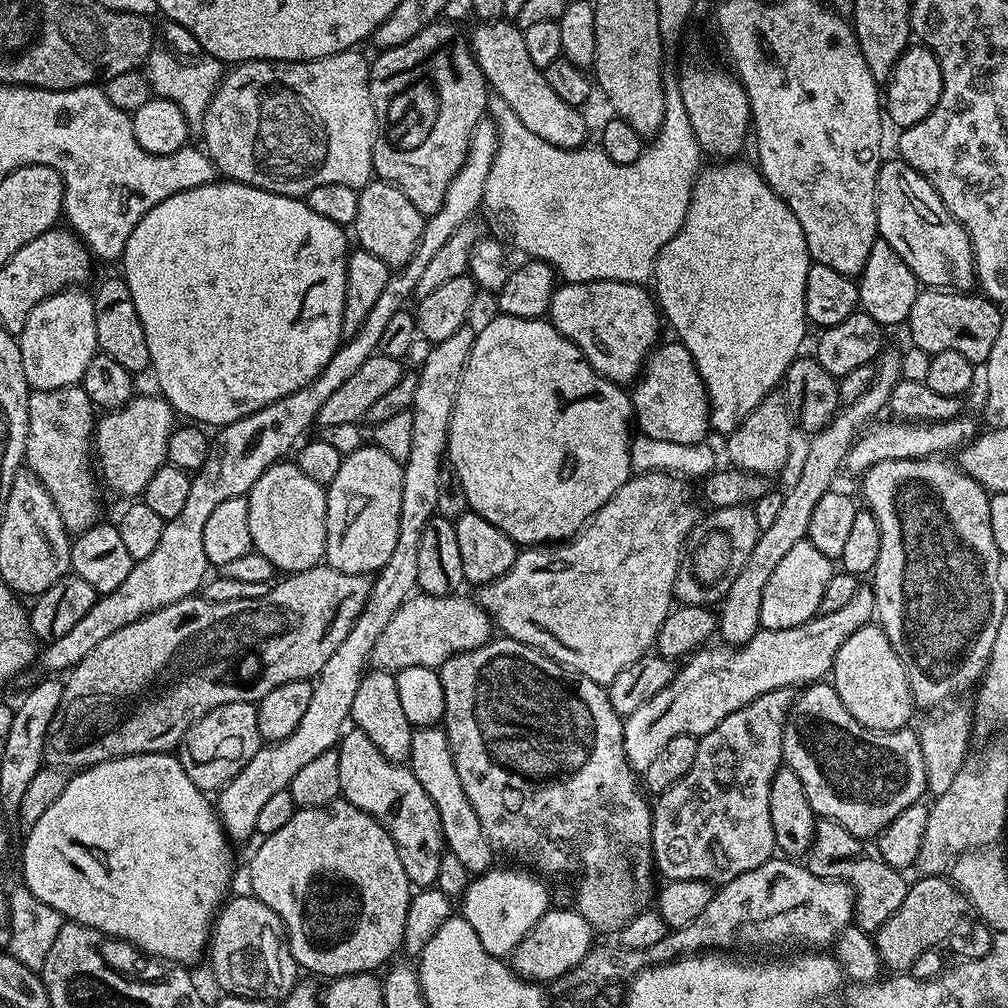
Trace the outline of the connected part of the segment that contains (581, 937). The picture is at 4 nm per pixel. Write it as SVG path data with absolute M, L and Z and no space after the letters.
M549 907L548 913L534 926L534 930L530 930L530 934L526 934L522 942L518 942L510 957L510 967L523 980L533 982L556 980L559 976L560 979L567 977L594 946L592 936L594 937L592 924L586 922L586 918L582 918L582 914L575 907Z

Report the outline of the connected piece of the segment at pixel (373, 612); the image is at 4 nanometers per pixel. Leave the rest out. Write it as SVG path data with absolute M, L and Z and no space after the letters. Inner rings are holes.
M465 326L450 334L450 338L427 349L429 352L424 356L424 365L418 368L418 391L414 394L410 409L414 418L414 439L410 441L410 458L403 464L402 514L398 518L398 542L394 545L386 566L375 573L370 598L366 598L362 614L358 614L354 626L350 626L350 634L342 638L342 646L338 646L338 650L330 654L326 666L322 666L320 673L311 681L310 706L306 706L306 714L302 714L298 726L294 726L294 734L279 742L268 742L261 746L258 754L254 754L248 765L225 788L220 789L215 797L214 807L229 841L236 842L253 835L264 803L278 790L287 788L294 774L298 774L298 770L302 770L306 762L318 758L318 754L333 751L339 745L352 714L354 693L357 692L358 682L371 659L374 642L378 642L378 634L382 634L390 618L394 618L404 601L417 591L418 545L422 543L422 530L426 530L426 522L437 515L438 470L446 460L448 427L454 410L454 398L458 394L458 382L466 370L476 334L475 327Z

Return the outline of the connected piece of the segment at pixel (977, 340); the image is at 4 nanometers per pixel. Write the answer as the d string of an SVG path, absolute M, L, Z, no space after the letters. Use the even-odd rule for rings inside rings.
M921 287L906 325L906 331L912 335L911 347L931 353L958 350L958 354L963 354L973 366L983 365L990 350L994 350L994 341L998 338L998 330L1002 330L1005 313L999 303L980 294L972 295L971 291Z

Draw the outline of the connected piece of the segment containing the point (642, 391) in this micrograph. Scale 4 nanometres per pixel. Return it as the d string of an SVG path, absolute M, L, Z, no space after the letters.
M671 342L672 344L661 343L659 346L653 348L652 353L648 356L648 361L644 363L644 370L640 373L638 379L635 381L634 387L631 389L630 395L632 397L632 415L634 417L635 427L640 427L639 431L643 435L650 438L658 438L658 442L682 442L683 444L698 444L705 439L704 435L709 435L710 432L710 405L708 402L708 392L704 388L702 378L696 369L696 360L690 354L690 350L686 350L686 346L679 342Z

